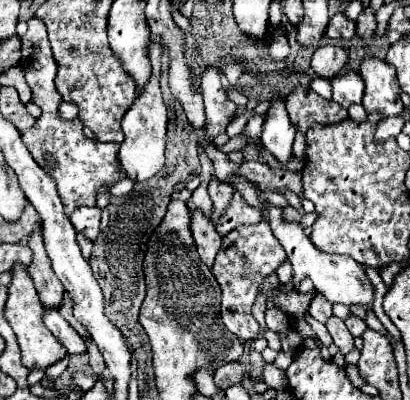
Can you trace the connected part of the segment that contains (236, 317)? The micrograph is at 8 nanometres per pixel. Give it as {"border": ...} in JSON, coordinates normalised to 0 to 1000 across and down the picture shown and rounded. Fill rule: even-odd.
{"border":[[[644,553],[629,563],[576,568],[551,593],[541,593],[541,618],[517,663],[517,683],[541,723],[541,803],[590,853],[620,853],[637,838],[639,820],[615,793],[624,723],[634,718],[634,698],[663,688],[693,653],[698,653],[693,623],[683,618],[654,558]]]}

